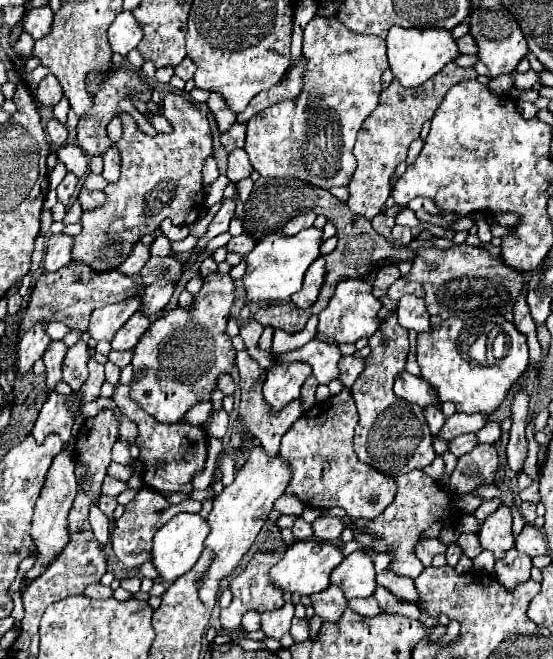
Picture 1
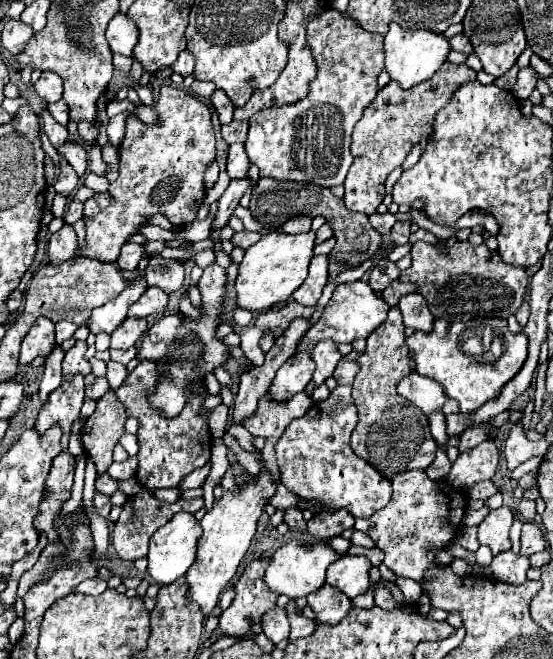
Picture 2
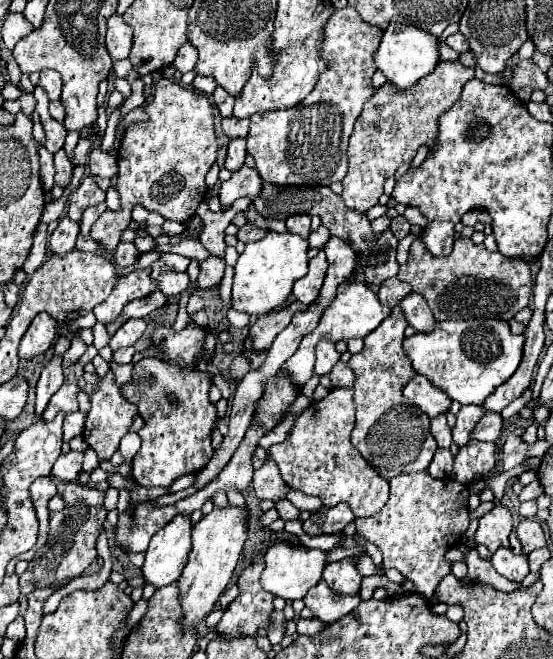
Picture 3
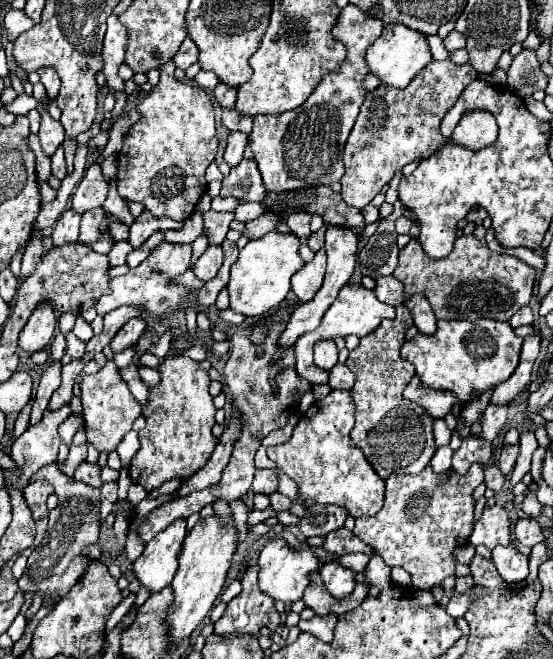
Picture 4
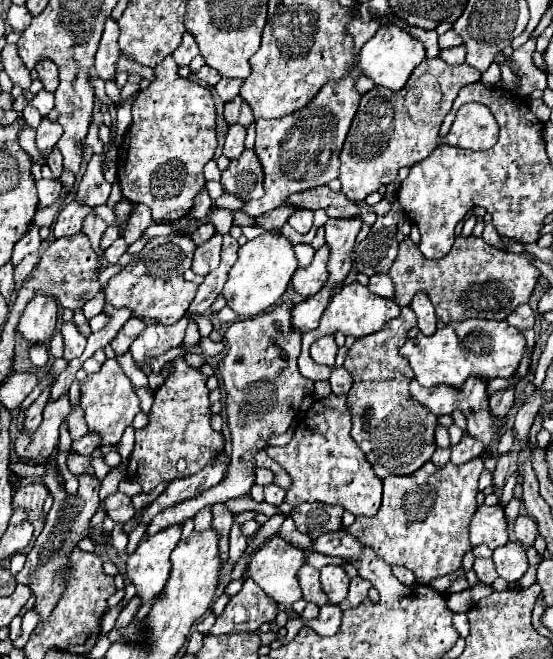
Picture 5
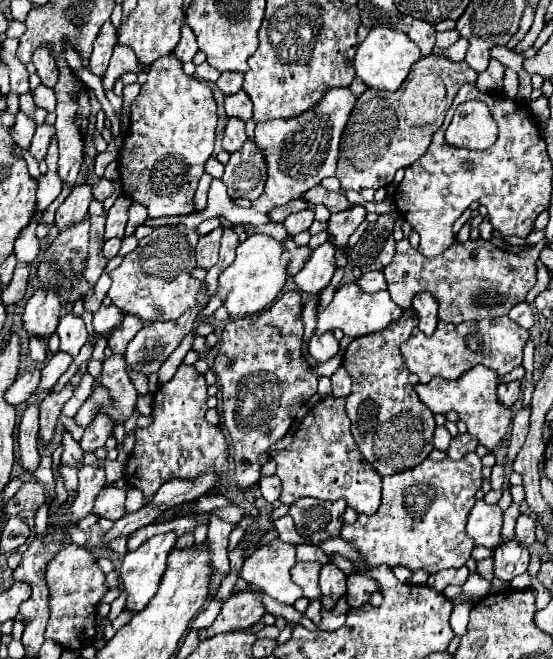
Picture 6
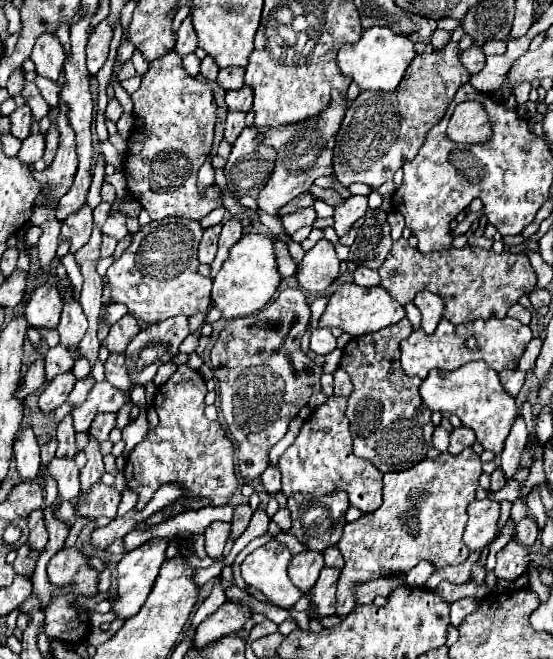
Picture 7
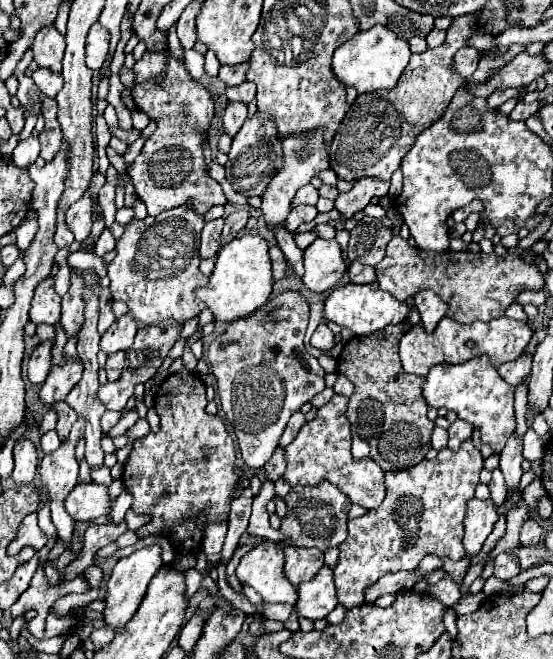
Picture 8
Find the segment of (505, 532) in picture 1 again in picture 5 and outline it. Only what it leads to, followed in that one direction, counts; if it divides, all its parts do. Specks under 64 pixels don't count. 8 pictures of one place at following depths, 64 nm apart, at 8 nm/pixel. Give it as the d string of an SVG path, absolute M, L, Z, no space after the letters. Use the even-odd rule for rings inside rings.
M480 504L470 522L470 542L474 546L486 544L488 548L498 548L508 542L506 518L500 506Z

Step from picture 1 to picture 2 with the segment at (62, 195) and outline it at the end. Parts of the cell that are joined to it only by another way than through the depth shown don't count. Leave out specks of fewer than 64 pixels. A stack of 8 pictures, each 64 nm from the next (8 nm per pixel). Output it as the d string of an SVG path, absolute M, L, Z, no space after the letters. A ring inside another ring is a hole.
M60 156L60 174L56 178L54 190L60 192L60 194L64 194L64 196L70 196L74 192L76 184L78 184L78 176L76 176L74 168L66 162L64 156Z

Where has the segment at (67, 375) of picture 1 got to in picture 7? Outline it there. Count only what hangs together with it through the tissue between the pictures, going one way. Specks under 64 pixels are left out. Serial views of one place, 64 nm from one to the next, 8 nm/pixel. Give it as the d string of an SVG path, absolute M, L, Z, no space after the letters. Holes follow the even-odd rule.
M74 288L68 300L64 300L64 308L62 308L62 318L58 324L58 332L60 332L60 344L66 348L76 348L76 344L80 342L80 336L84 336L88 328L86 316L82 312L80 302L74 296Z

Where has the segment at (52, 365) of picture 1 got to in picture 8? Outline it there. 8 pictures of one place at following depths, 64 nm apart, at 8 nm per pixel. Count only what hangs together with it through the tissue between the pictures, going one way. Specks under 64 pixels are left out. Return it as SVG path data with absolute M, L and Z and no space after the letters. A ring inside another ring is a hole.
M18 440L14 446L14 472L12 480L16 486L30 484L36 476L38 468L38 458L36 458L36 448L30 440Z

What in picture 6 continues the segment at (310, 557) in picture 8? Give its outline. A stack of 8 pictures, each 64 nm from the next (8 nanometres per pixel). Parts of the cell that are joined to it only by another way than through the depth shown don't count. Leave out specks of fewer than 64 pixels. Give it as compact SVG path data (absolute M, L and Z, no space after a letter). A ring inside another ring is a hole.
M296 562L290 570L292 580L304 590L304 596L308 600L318 600L320 590L318 590L318 572L322 564L320 562Z

